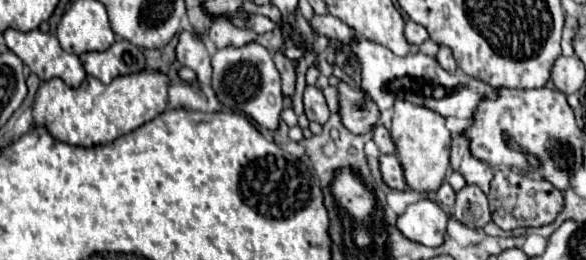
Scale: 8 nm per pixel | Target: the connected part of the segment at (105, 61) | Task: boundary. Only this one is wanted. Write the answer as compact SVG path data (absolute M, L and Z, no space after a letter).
M117 40L109 50L103 52L85 52L79 56L79 60L85 72L99 78L103 84L109 84L117 76L135 74L145 68L141 48L129 40Z

